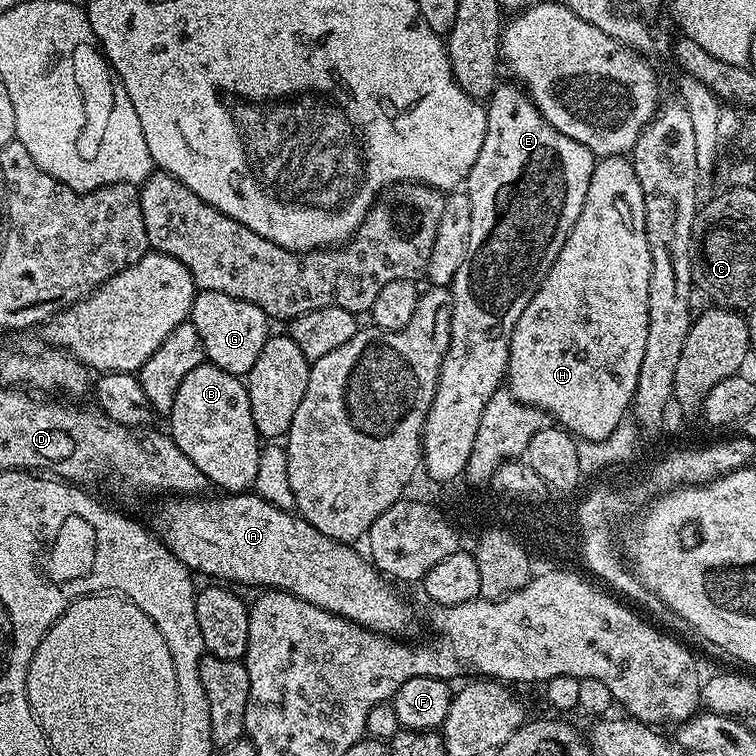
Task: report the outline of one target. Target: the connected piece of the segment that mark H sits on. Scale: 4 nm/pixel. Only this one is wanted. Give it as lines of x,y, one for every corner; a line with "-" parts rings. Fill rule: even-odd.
627,155
606,156
597,159
590,186
586,190
586,202
582,206
582,214
578,222
568,232
566,242
546,278
540,283
540,289
530,298
530,306
522,310
522,318
514,326
510,334
508,347
508,370
506,387
518,398
518,402
529,404
553,417
555,423
580,440
601,440
619,426
620,421
629,415
632,399
638,386
638,370
642,370
642,354
646,354
646,326
648,325
648,291
650,290
650,246
646,242
646,210
642,186
638,186
638,174
634,174
634,166

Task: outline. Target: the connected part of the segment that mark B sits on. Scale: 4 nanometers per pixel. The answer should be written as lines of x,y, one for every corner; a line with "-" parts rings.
207,362
200,364
186,378
182,378
182,386
178,386
178,394
174,394
174,406
170,413
172,428
170,435
172,441
202,470
202,474
208,479
209,485
223,490
225,493
247,492
256,483
258,474
258,458
262,447
262,437
256,431
254,418
250,414
250,398
245,381
241,377
230,374
218,366

